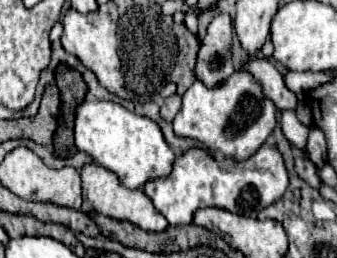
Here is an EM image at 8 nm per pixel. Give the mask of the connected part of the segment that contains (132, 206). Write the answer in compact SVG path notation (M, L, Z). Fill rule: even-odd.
M92 162L92 164L84 164L82 170L80 170L80 176L82 176L82 210L86 214L90 212L100 212L100 214L106 214L110 218L118 218L118 220L128 220L144 230L154 230L154 232L160 232L168 226L166 218L154 208L154 204L150 202L150 198L144 194L144 190L136 188L126 188L118 176L110 170L106 170L104 166Z

